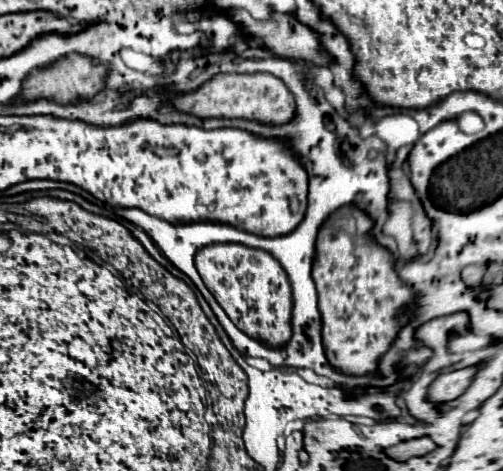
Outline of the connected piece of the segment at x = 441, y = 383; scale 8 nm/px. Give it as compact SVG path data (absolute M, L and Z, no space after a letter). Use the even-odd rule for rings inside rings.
M460 369L460 371L438 375L428 389L428 401L448 403L448 401L458 399L470 385L472 377L474 377L474 369Z

